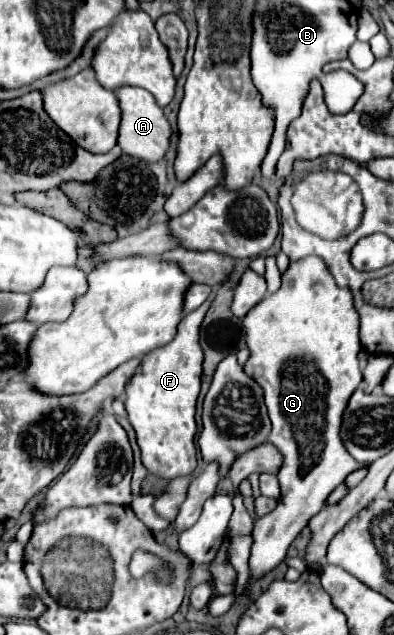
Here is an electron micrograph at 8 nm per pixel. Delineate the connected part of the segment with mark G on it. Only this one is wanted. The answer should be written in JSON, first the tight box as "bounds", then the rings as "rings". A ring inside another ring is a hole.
{"bounds":[243,256,371,584],"rings":[[[313,256],[291,262],[281,278],[281,288],[265,296],[243,318],[251,352],[243,370],[265,392],[265,404],[273,422],[269,440],[283,456],[281,470],[277,472],[281,486],[277,508],[257,518],[251,532],[253,546],[247,584],[255,584],[275,570],[291,542],[309,524],[309,518],[325,506],[327,496],[351,472],[371,465],[355,462],[339,438],[343,410],[363,380],[357,360],[361,352],[359,314],[353,306],[351,290],[339,288],[325,262]]]}

